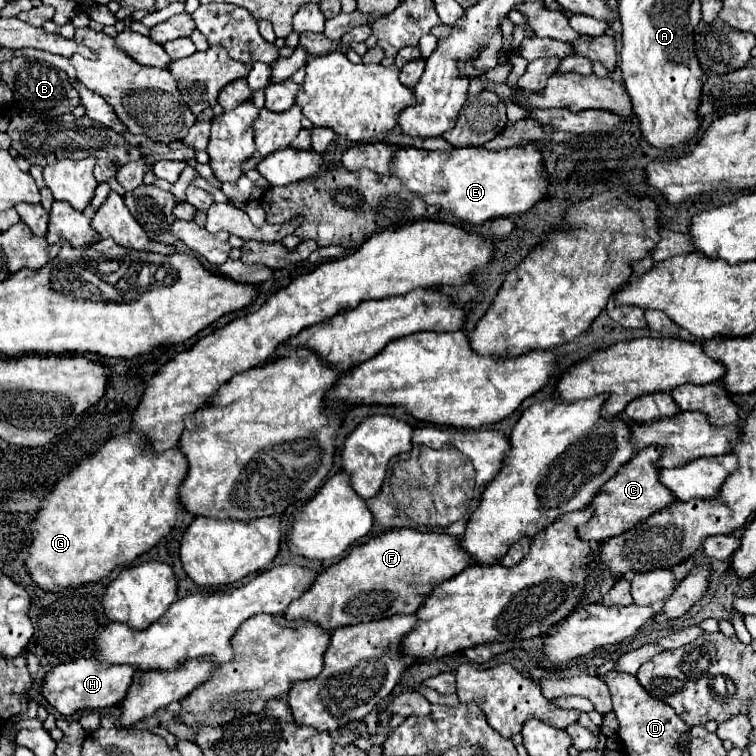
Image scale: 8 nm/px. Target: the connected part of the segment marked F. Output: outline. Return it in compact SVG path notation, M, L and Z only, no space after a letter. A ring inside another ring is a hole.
M409 527L391 529L355 547L347 557L323 571L313 583L313 589L307 589L289 605L285 617L315 619L323 629L333 631L337 627L379 621L391 615L417 613L435 587L453 579L473 563L471 553L461 547L461 535L421 533Z

